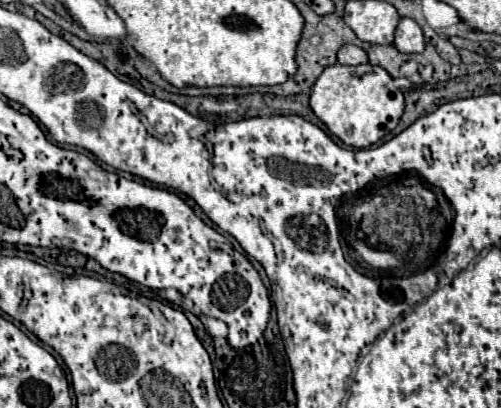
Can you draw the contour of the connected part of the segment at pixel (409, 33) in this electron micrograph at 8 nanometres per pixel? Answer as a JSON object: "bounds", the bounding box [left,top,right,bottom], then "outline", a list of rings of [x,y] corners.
{"bounds":[393,17,425,53],"outline":[[[403,17],[395,29],[393,47],[401,53],[421,53],[425,49],[425,39],[423,39],[421,27],[413,19]]]}

